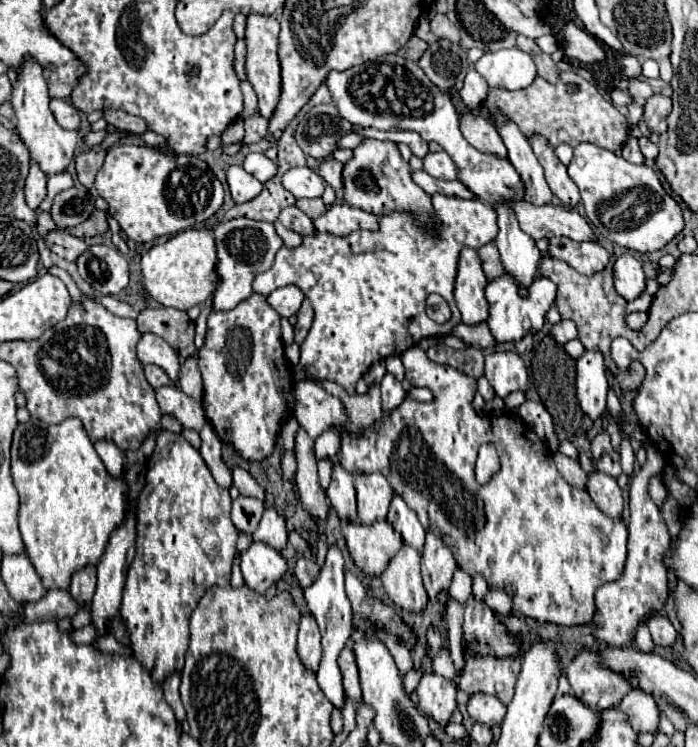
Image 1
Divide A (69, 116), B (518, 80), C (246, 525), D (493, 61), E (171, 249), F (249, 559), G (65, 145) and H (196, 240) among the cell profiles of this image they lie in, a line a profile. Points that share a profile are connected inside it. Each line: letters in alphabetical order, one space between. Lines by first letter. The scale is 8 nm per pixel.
A
B D
C
E H
F
G

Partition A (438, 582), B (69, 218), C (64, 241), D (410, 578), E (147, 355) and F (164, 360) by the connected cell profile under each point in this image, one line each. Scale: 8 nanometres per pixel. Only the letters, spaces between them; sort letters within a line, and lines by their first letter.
A
B
C
D
E F

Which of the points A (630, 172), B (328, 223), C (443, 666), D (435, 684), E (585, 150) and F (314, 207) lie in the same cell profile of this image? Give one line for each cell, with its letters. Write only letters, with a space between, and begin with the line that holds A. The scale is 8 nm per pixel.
A E
B
C
D
F

